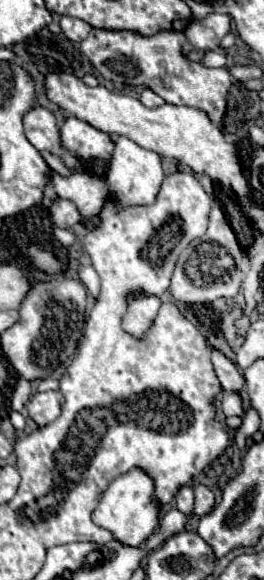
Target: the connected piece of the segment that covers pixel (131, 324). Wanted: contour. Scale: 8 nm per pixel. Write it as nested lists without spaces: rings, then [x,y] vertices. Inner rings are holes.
[[[155,296],[149,298],[135,298],[129,304],[127,316],[123,318],[123,328],[133,336],[143,336],[143,332],[151,326],[157,310],[161,306],[161,300]]]

